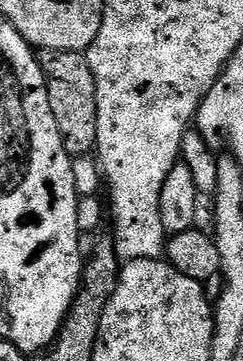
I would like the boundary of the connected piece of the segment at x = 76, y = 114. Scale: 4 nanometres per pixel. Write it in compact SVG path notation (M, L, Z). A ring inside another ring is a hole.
M47 50L43 54L45 73L49 76L49 95L53 101L53 111L61 125L65 146L70 154L80 156L97 145L97 78L89 66L84 53L68 54L62 50Z

